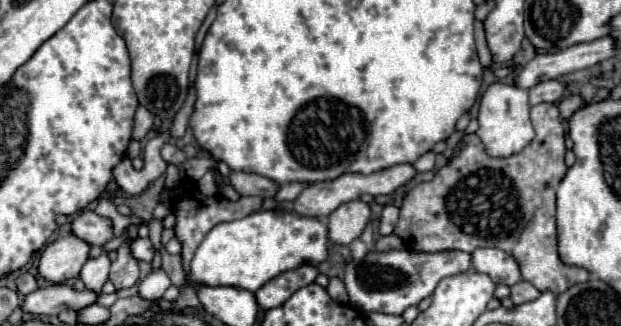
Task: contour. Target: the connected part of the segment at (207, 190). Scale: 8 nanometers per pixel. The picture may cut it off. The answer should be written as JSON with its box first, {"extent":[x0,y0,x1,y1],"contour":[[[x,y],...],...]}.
{"extent":[197,170,219,196],"contour":[[[209,170],[209,172],[197,182],[197,186],[199,186],[199,190],[201,190],[205,196],[217,196],[217,194],[219,194],[219,188],[217,188],[217,184],[215,184],[215,180],[213,180],[213,170]]]}

